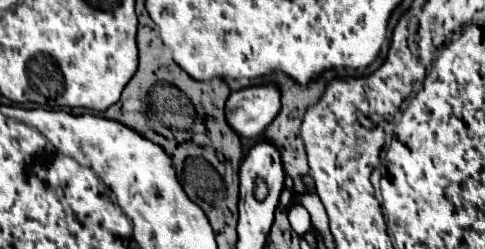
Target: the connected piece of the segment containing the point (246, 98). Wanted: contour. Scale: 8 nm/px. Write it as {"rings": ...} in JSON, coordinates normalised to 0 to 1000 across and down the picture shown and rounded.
{"rings":[[[567,337],[513,345],[480,369],[468,402],[468,490],[493,546],[534,546],[551,498],[575,458],[575,353]]]}

